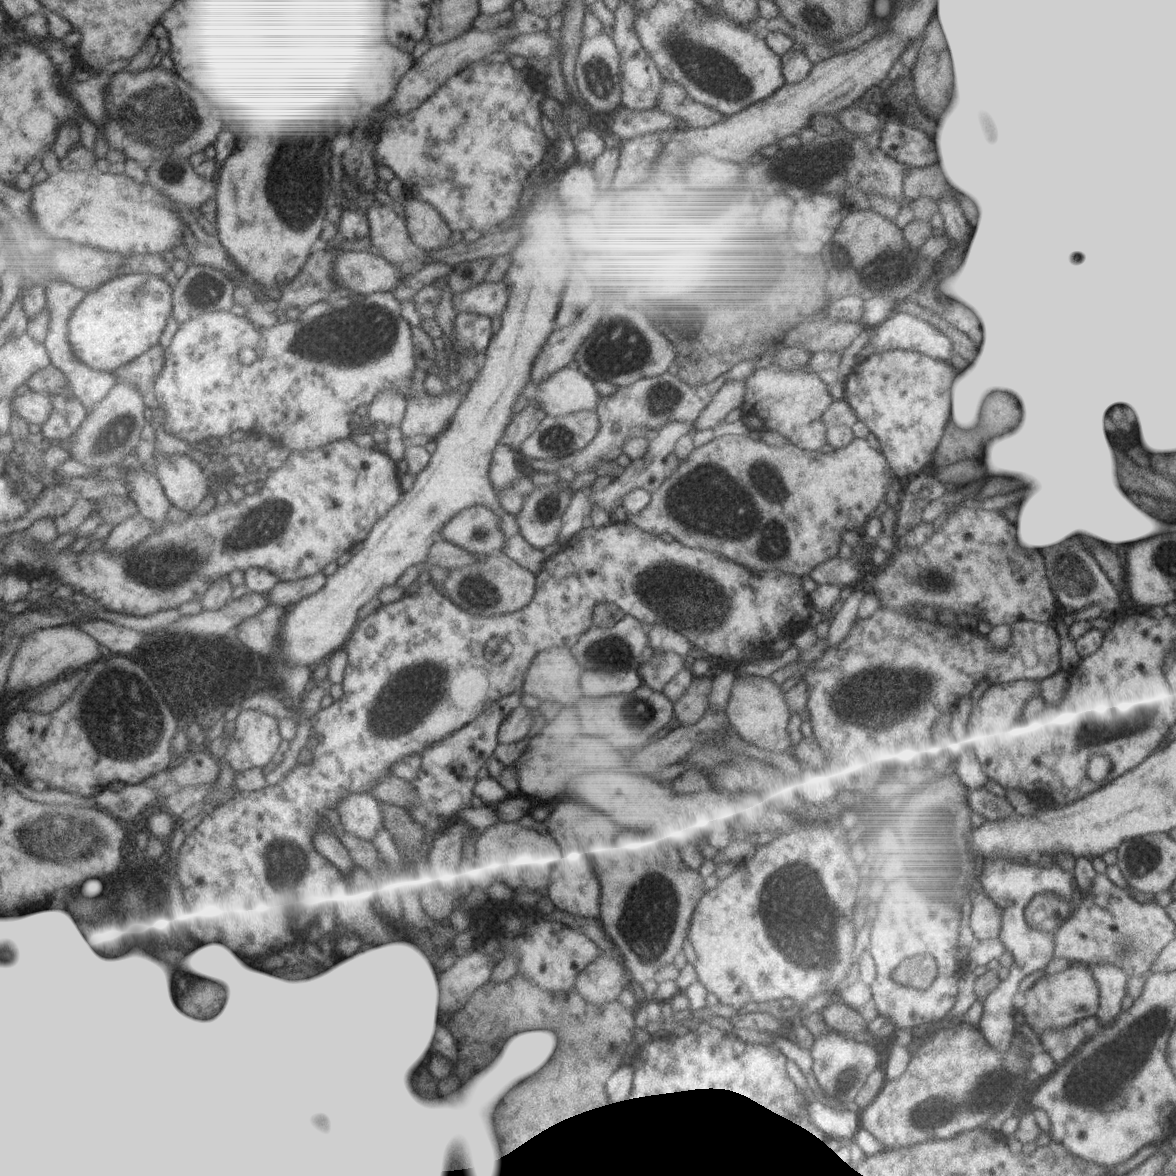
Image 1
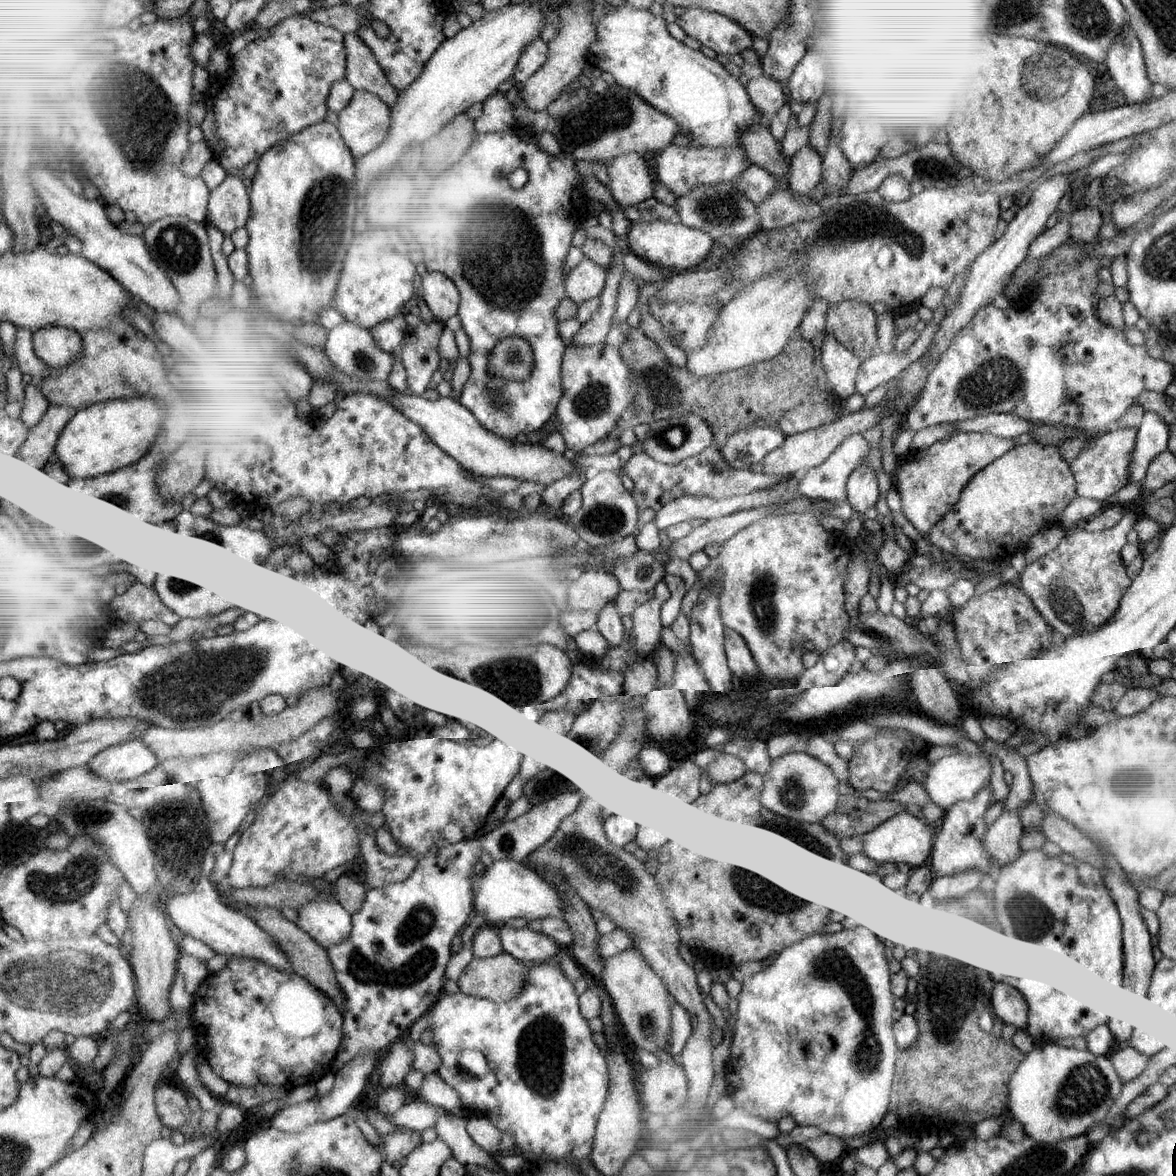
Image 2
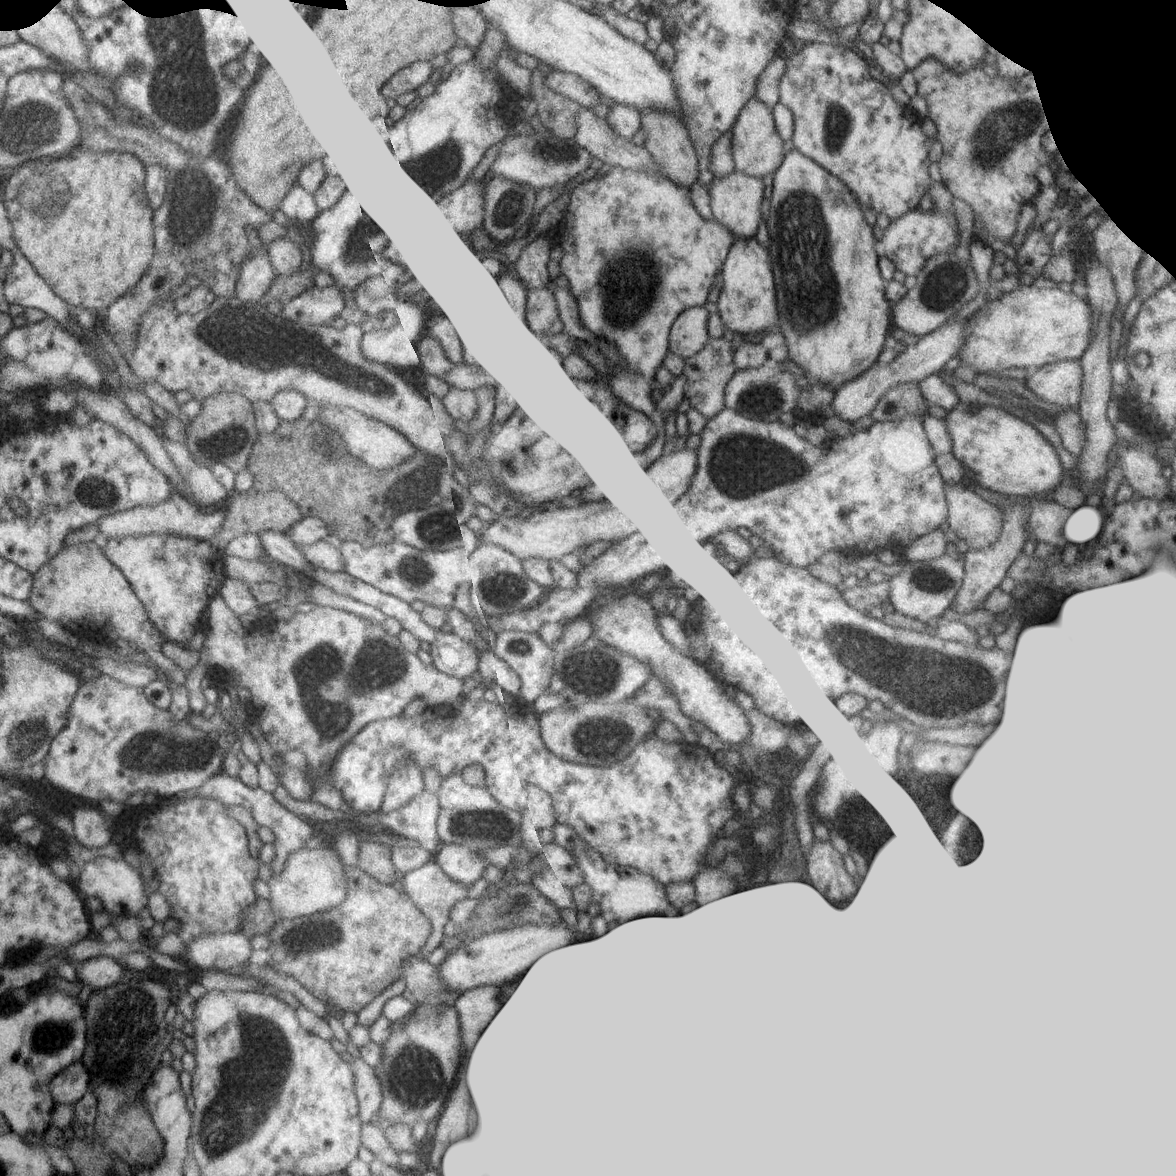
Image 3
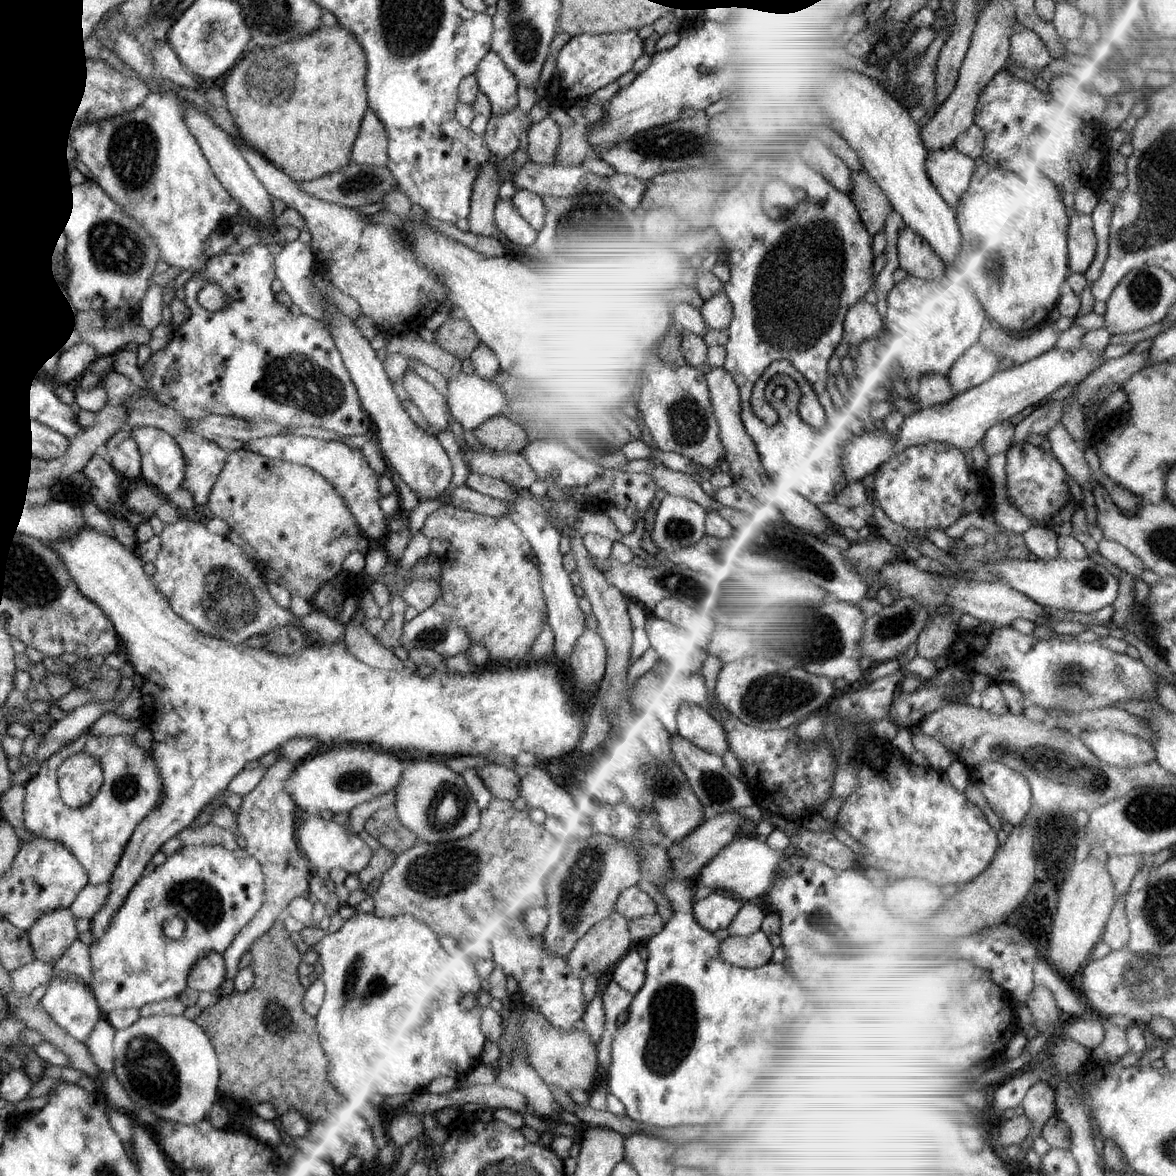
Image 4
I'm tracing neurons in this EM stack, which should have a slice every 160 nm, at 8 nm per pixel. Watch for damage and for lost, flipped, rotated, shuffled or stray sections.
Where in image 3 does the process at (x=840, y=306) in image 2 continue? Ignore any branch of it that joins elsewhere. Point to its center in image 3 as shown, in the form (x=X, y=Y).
(x=224, y=432)

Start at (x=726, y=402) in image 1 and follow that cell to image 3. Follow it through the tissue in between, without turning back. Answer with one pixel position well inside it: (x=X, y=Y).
(x=327, y=557)

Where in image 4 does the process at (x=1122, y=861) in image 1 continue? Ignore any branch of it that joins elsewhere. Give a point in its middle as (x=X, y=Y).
(x=55, y=932)

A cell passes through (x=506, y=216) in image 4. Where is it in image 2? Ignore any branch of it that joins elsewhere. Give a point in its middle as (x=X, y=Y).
(x=804, y=174)

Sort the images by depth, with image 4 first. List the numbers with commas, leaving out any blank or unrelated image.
4, 2, 3, 1

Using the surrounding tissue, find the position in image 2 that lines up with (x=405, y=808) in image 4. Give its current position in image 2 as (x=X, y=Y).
(x=838, y=794)

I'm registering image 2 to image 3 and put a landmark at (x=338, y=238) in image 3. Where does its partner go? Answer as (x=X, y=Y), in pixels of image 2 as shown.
(x=758, y=134)

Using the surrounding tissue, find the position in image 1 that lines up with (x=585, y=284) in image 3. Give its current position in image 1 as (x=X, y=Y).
(x=527, y=167)

